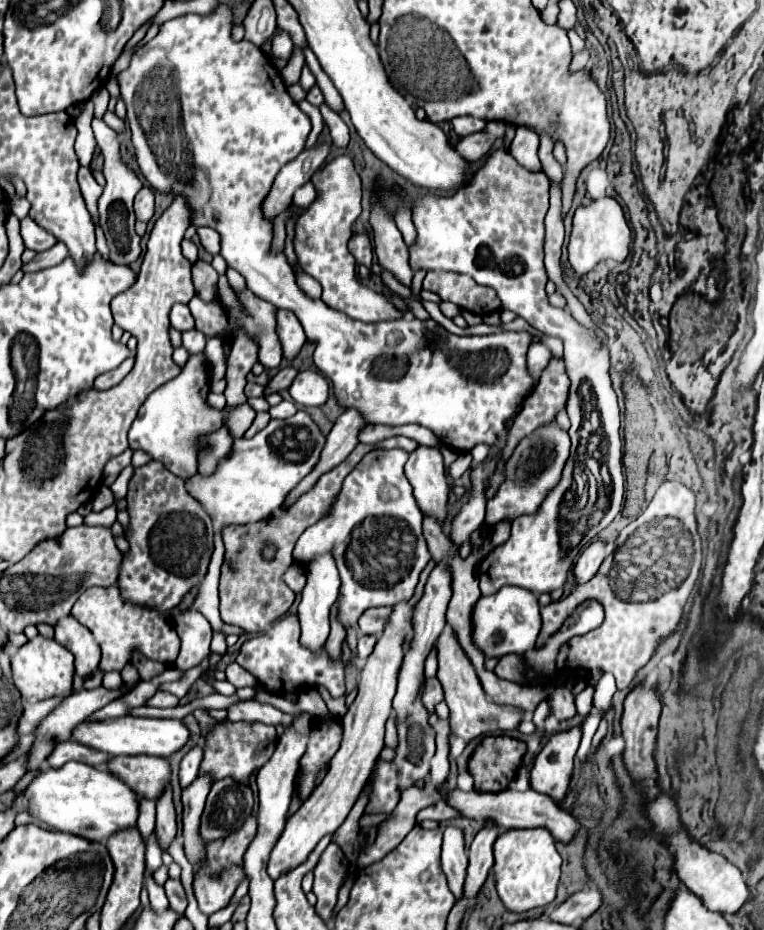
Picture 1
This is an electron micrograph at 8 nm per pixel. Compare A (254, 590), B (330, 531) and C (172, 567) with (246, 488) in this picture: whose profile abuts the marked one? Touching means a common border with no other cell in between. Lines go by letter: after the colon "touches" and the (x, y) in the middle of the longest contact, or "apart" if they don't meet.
A: touches (252, 521)
B: apart
C: touches (198, 502)

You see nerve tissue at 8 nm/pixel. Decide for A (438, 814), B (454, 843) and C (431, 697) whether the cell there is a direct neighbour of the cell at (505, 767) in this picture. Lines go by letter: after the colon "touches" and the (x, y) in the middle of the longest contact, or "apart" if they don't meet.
A: apart
B: apart
C: apart

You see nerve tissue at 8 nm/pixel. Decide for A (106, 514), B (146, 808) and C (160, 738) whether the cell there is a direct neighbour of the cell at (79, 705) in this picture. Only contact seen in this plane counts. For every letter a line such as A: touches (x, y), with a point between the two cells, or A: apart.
A: apart
B: apart
C: touches (75, 727)

